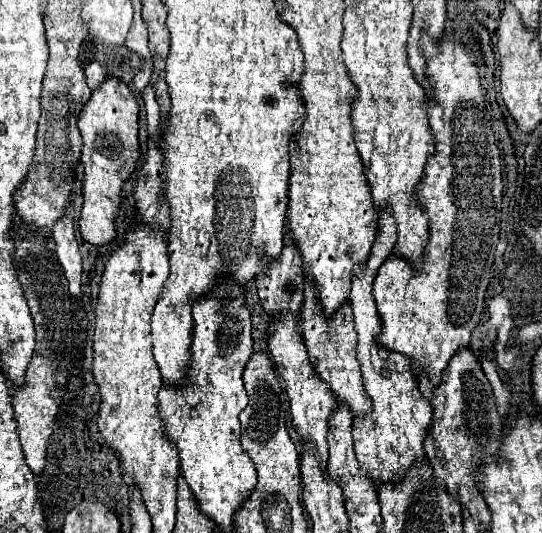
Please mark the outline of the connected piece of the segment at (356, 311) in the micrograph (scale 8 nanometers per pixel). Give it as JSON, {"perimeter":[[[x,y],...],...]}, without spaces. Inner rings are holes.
{"perimeter":[[[383,210],[379,214],[379,232],[375,238],[375,246],[371,248],[371,256],[363,270],[355,270],[355,278],[351,282],[349,302],[353,308],[353,322],[359,334],[357,344],[357,360],[363,372],[363,388],[373,402],[371,414],[353,416],[353,442],[355,456],[359,458],[361,472],[369,476],[375,484],[399,480],[405,470],[409,470],[415,462],[423,460],[423,440],[427,436],[427,428],[431,424],[431,404],[421,396],[417,388],[417,378],[411,370],[411,358],[405,354],[387,350],[377,344],[377,336],[381,334],[381,318],[375,308],[375,300],[371,294],[373,280],[377,276],[379,266],[389,258],[395,248],[395,218]]]}

